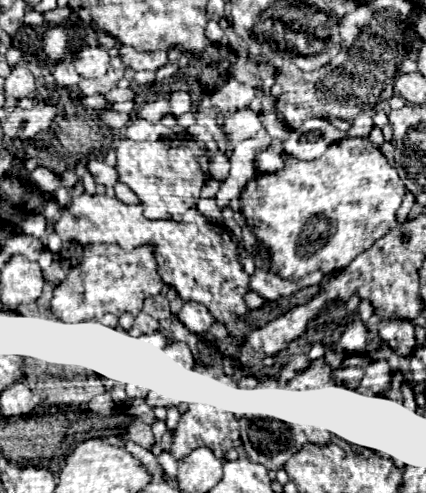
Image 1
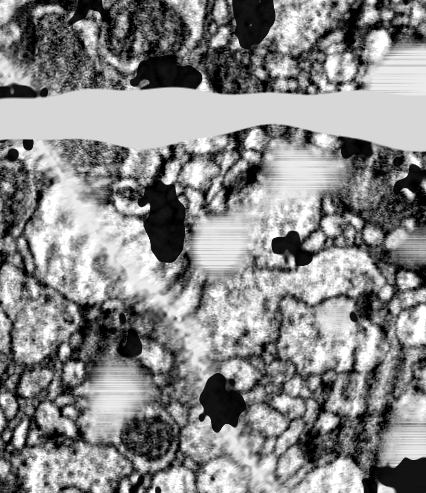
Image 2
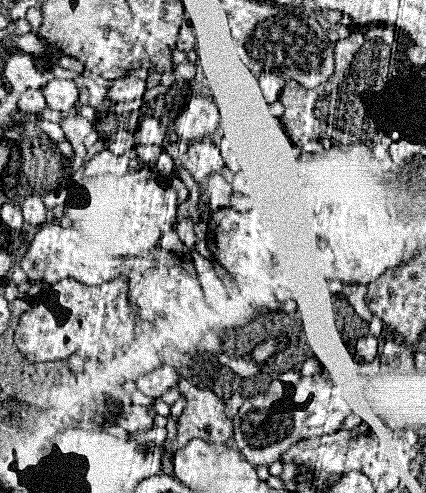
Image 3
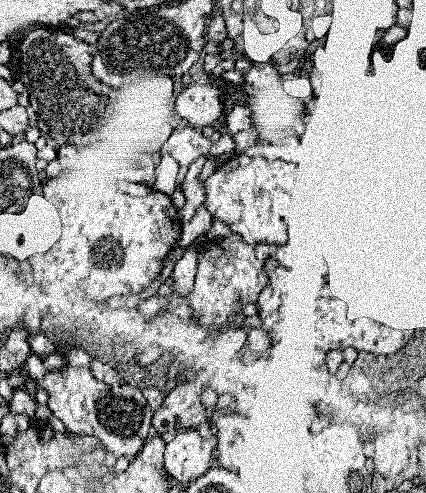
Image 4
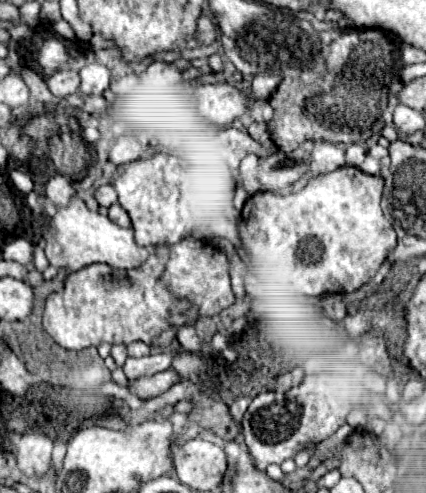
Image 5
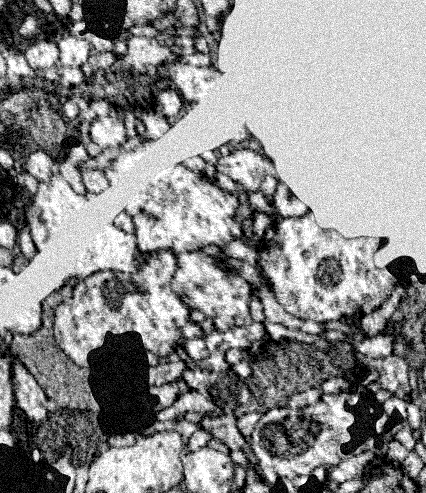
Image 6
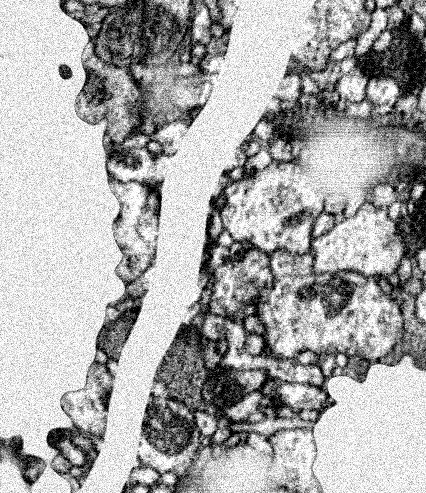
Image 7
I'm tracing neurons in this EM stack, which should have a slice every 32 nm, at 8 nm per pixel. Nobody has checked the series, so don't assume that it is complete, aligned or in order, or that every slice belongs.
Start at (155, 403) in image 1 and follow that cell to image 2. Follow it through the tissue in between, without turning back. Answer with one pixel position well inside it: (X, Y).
(260, 418)

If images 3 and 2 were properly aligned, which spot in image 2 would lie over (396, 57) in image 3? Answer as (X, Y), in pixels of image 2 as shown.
(35, 34)

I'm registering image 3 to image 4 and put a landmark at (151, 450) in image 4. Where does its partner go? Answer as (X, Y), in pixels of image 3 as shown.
(231, 461)

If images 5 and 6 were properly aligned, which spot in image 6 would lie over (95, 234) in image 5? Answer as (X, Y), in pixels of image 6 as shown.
(102, 242)

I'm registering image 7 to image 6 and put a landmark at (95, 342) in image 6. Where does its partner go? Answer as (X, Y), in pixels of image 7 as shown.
(359, 339)

